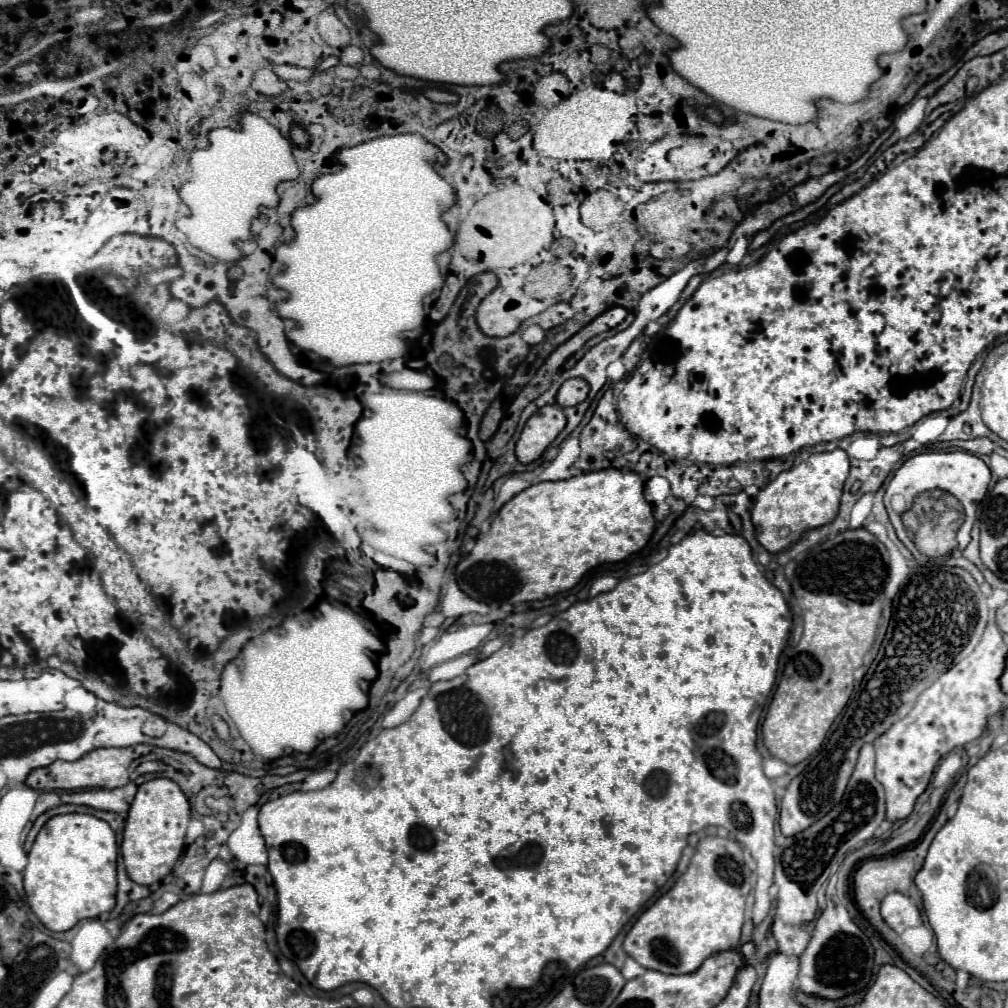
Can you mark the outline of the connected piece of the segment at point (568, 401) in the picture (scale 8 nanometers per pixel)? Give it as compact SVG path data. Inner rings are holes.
M570 378L560 386L556 394L556 402L558 406L566 408L566 406L580 404L586 396L588 396L588 382L584 382L582 378Z

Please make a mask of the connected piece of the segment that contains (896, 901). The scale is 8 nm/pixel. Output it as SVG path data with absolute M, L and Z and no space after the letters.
M892 892L886 894L880 902L880 914L884 918L884 922L896 932L902 934L904 928L910 926L920 926L922 924L922 916L918 906L904 894Z

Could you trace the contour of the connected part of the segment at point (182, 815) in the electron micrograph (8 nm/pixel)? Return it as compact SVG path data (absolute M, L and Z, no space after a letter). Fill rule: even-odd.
M154 778L140 784L132 810L128 810L124 838L120 844L122 860L130 880L150 886L162 882L184 852L184 836L190 820L190 802L180 786L170 778Z

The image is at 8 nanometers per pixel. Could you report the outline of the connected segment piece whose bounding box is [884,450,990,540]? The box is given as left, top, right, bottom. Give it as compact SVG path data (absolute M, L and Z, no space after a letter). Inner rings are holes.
M956 450L956 452L924 452L924 454L910 456L896 470L892 480L888 482L888 488L886 488L886 494L884 494L884 504L886 504L886 508L890 508L890 500L896 494L900 494L904 498L904 502L906 502L906 508L910 508L914 496L920 494L920 490L934 490L934 488L948 490L964 506L966 520L964 520L962 528L958 530L958 534L966 534L966 540L968 540L972 524L974 524L974 516L976 516L976 510L978 510L978 504L986 496L988 484L990 484L990 468L978 456L974 456L970 452L964 452L964 450Z

